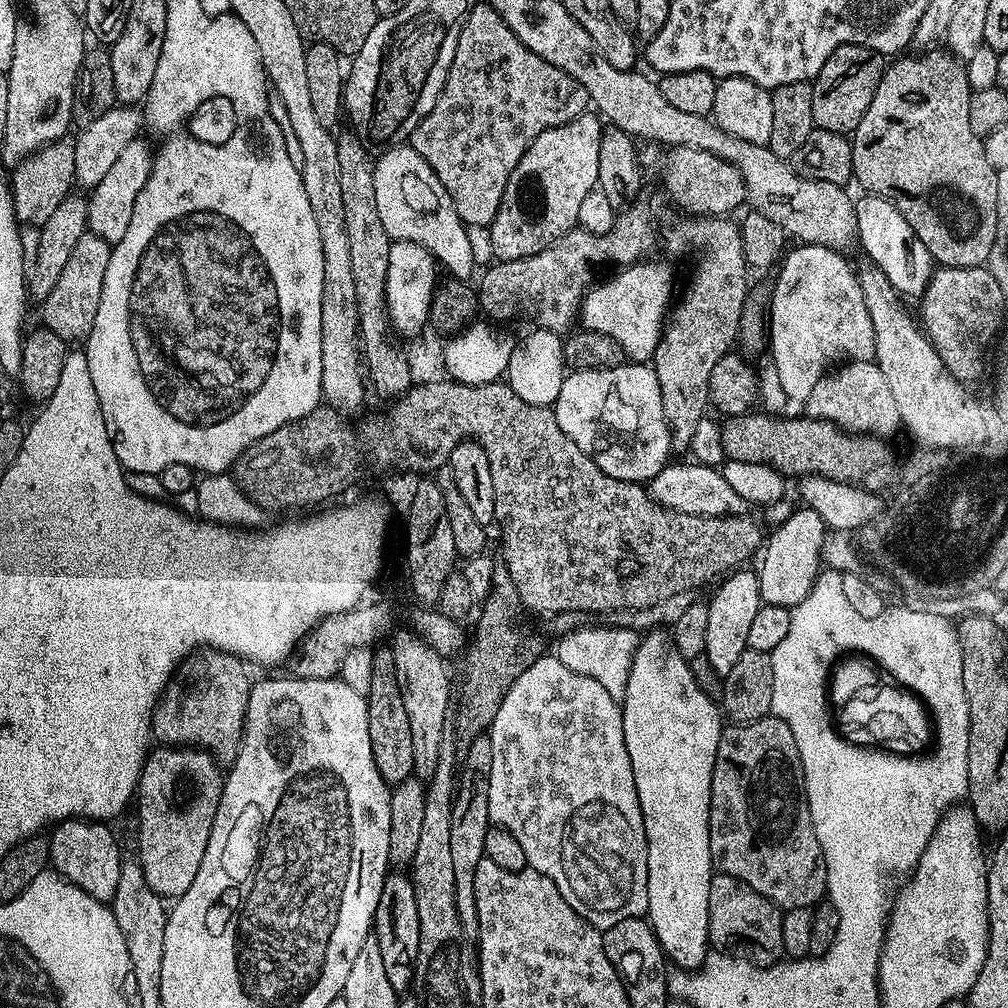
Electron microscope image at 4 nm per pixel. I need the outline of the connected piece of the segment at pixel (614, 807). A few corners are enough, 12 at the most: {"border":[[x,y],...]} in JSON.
{"border":[[541,654],[491,823],[585,920],[648,911],[624,709]]}

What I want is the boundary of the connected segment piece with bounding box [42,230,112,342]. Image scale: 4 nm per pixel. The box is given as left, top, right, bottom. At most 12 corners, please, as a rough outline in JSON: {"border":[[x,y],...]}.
{"border":[[89,230],[47,289],[43,325],[92,329],[112,244]]}

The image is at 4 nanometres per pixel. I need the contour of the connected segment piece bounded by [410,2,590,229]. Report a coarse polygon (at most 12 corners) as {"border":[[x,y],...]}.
{"border":[[489,4],[460,27],[410,147],[465,225],[498,214],[584,89]]}

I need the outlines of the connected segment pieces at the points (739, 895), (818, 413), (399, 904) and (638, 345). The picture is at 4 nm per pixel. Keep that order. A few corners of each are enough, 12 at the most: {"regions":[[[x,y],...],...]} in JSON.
{"regions":[[[713,875],[713,949],[761,966],[785,955],[781,909]],[[871,360],[829,371],[807,415],[856,433],[902,424],[889,383]],[[411,875],[384,877],[374,921],[386,982],[414,984],[420,927]],[[632,262],[589,287],[578,313],[632,362],[655,357],[672,272]]]}

